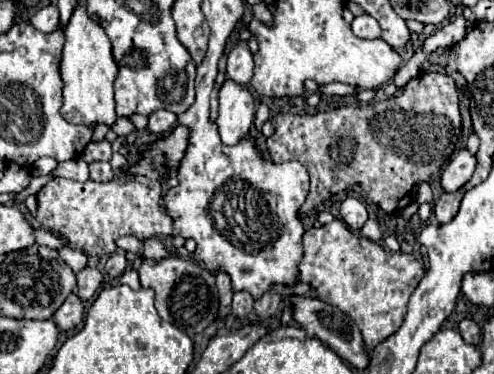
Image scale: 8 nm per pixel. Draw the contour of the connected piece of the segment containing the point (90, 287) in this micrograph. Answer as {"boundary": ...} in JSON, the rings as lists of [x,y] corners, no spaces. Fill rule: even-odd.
{"boundary":[[[82,269],[76,273],[76,279],[78,279],[78,289],[76,289],[76,295],[82,299],[82,301],[88,301],[102,285],[102,273],[98,269]]]}

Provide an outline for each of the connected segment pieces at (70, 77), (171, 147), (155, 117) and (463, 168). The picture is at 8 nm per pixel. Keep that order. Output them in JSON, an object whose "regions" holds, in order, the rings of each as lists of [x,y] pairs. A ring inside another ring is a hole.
{"regions":[[[[80,5],[70,17],[66,29],[66,43],[62,49],[60,77],[62,77],[62,107],[60,113],[68,123],[74,125],[108,125],[116,123],[114,111],[114,79],[118,67],[112,59],[112,45],[98,21],[86,15],[86,7]]],[[[178,125],[172,129],[168,139],[156,141],[148,151],[144,151],[142,159],[130,169],[126,179],[114,179],[110,183],[94,183],[94,181],[72,181],[64,177],[54,177],[48,181],[36,195],[38,199],[38,223],[52,231],[60,233],[68,241],[72,249],[80,249],[86,255],[112,255],[116,247],[116,239],[124,235],[134,235],[144,241],[156,235],[172,235],[172,219],[160,209],[162,197],[162,181],[166,175],[174,173],[184,157],[188,147],[188,129]]],[[[160,109],[160,111],[156,111],[156,113],[152,113],[150,115],[150,123],[148,123],[148,129],[150,131],[154,131],[154,133],[166,133],[166,131],[170,131],[172,127],[174,127],[174,123],[176,123],[176,113],[172,113],[172,111],[166,111],[166,109]]],[[[462,149],[442,171],[440,175],[440,183],[442,189],[446,193],[454,193],[458,191],[464,183],[470,181],[472,173],[474,173],[474,165],[476,165],[476,157],[468,153],[468,149]]]]}

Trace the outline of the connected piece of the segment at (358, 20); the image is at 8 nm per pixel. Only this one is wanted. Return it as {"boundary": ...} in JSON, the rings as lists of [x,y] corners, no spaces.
{"boundary":[[[364,13],[360,17],[354,17],[354,21],[352,21],[352,33],[356,37],[362,37],[362,39],[378,39],[380,33],[382,33],[382,29],[380,29],[378,21],[372,15]]]}

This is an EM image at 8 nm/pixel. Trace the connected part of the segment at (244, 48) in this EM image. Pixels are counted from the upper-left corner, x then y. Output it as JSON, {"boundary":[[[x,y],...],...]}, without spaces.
{"boundary":[[[234,41],[234,45],[228,51],[226,75],[240,85],[248,85],[252,79],[252,71],[254,71],[254,63],[252,63],[248,41]]]}

